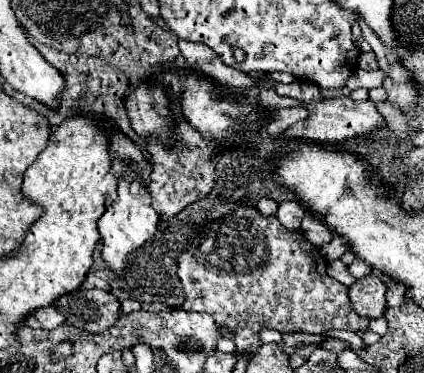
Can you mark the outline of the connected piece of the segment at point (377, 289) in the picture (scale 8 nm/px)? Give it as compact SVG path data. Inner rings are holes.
M372 273L360 277L348 289L352 307L364 317L382 317L386 309L386 285Z

